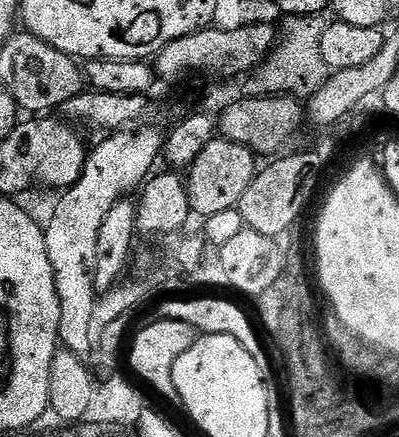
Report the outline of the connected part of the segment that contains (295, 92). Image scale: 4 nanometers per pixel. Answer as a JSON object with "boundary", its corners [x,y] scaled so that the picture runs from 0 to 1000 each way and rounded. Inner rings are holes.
{"boundary":[[[727,37],[709,48],[712,66],[697,73],[697,98],[672,124],[672,135],[609,185],[614,222],[727,220],[769,224],[820,188],[827,158],[807,142],[807,69],[817,46],[799,37]],[[624,181],[624,183],[622,183]],[[622,183],[622,185],[619,185]]]}

